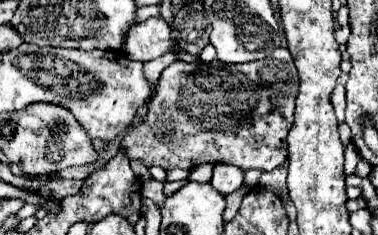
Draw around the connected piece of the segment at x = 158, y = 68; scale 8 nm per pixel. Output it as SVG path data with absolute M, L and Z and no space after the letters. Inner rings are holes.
M165 54L165 56L157 58L157 60L151 60L151 62L145 62L145 64L143 64L145 76L147 76L147 78L149 78L149 82L151 82L151 96L149 96L149 98L153 98L155 90L157 90L157 84L159 84L161 72L163 72L171 62L175 62L175 60L177 60L177 58L175 58L175 54Z

